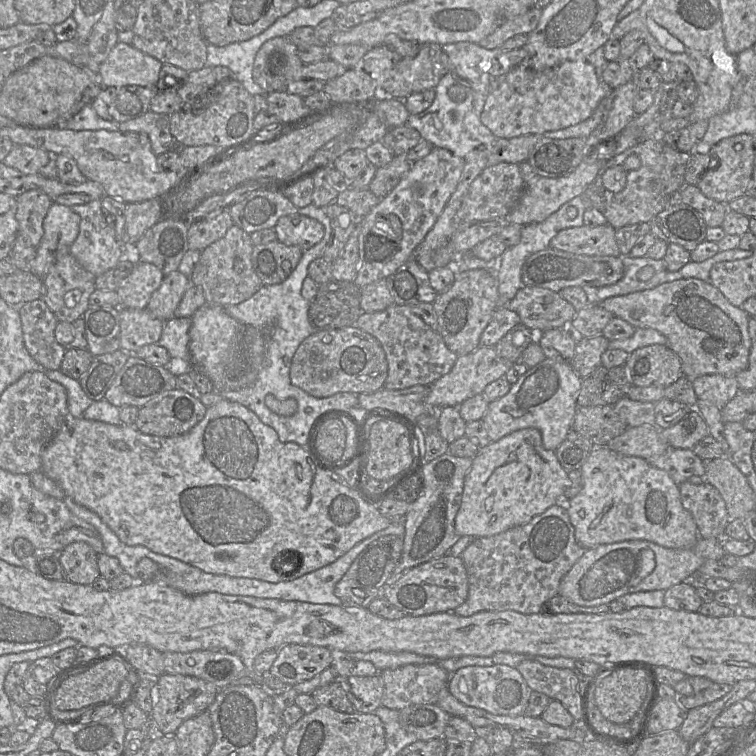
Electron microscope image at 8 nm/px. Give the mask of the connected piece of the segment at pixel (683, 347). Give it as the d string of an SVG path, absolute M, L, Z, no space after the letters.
M696 278L679 279L663 283L655 288L602 301L599 306L637 328L657 330L668 340L668 347L678 356L682 374L691 383L704 375L735 376L748 367L751 338L749 335L749 314L732 305L710 282Z

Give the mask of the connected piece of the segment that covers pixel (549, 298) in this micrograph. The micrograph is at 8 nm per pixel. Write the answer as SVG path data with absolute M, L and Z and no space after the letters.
M523 286L507 305L535 333L553 328L569 328L577 310L558 292L547 288Z

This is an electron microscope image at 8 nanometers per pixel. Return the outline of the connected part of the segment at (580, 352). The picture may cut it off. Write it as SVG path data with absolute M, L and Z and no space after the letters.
M603 335L578 338L571 365L581 379L602 365L601 356L608 349L608 345L609 340Z

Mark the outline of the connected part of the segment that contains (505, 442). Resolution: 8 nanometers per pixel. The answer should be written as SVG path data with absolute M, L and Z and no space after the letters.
M536 428L514 431L480 448L473 457L471 468L464 479L461 505L454 520L455 530L459 536L479 538L493 536L526 524L555 505L558 497L564 495L569 486L568 473L562 468L555 452L543 446L541 432Z

